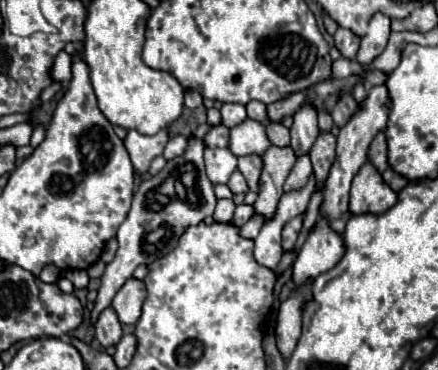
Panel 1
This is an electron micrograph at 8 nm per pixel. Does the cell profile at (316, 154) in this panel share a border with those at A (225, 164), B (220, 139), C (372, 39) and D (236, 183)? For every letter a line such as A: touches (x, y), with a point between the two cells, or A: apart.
A: apart
B: apart
C: apart
D: apart

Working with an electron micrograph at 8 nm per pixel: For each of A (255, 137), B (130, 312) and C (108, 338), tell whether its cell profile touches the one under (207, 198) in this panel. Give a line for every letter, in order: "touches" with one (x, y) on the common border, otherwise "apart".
A: apart
B: touches (119, 288)
C: touches (100, 311)

